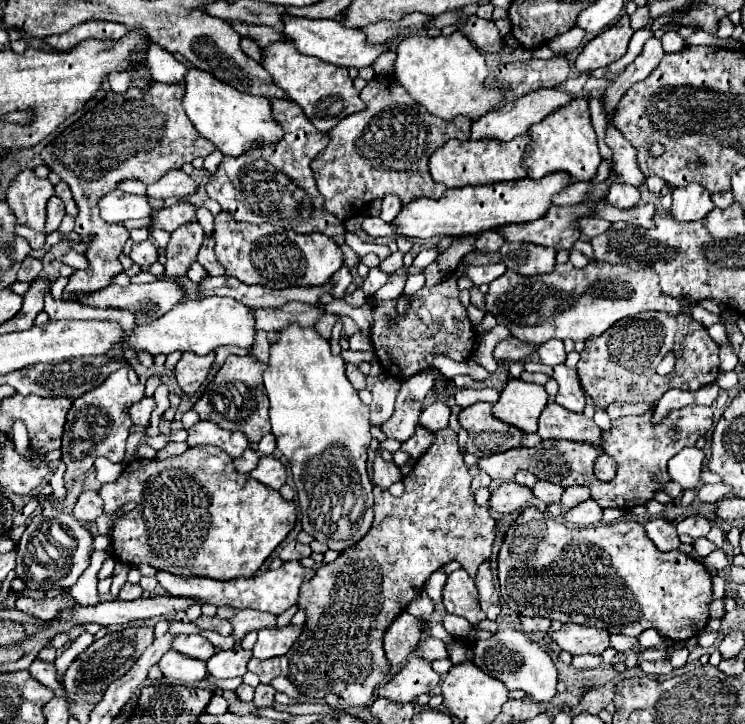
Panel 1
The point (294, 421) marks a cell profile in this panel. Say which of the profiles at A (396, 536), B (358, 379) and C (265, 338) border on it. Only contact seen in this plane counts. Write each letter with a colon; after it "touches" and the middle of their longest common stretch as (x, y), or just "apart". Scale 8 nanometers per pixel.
A: touches (371, 524)
B: touches (348, 379)
C: touches (270, 347)

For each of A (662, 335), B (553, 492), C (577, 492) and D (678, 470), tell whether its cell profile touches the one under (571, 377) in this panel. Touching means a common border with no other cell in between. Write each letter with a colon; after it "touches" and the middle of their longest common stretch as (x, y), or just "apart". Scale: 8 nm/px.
A: touches (579, 382)
B: apart
C: apart
D: apart

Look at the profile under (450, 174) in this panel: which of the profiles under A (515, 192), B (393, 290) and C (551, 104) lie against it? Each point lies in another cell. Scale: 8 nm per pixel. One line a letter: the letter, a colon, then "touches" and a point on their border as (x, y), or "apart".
A: touches (487, 183)
B: apart
C: touches (498, 139)

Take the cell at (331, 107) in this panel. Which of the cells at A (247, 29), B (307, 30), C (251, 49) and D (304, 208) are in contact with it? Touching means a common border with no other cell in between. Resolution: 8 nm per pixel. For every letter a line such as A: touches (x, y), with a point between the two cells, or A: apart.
A: touches (273, 42)
B: touches (315, 56)
C: touches (262, 56)
D: touches (307, 116)

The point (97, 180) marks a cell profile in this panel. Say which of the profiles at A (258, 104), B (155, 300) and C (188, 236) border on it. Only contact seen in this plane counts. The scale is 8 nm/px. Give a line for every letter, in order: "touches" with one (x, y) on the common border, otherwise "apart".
A: touches (190, 119)
B: touches (90, 292)
C: apart

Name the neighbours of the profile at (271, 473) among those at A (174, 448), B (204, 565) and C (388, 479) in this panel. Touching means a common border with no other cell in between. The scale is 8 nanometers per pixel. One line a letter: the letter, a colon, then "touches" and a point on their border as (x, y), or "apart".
A: apart
B: touches (262, 483)
C: apart

